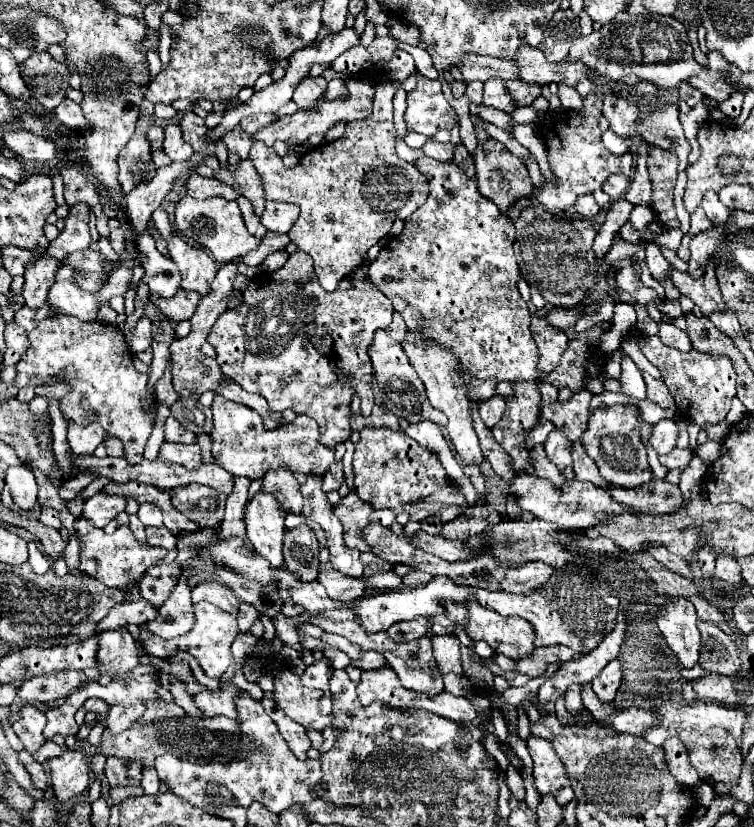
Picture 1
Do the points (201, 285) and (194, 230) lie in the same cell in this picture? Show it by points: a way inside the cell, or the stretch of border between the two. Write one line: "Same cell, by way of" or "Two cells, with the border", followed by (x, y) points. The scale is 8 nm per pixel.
Two cells, with the border (175, 233), (189, 245), (207, 250), (213, 259), (220, 264)

